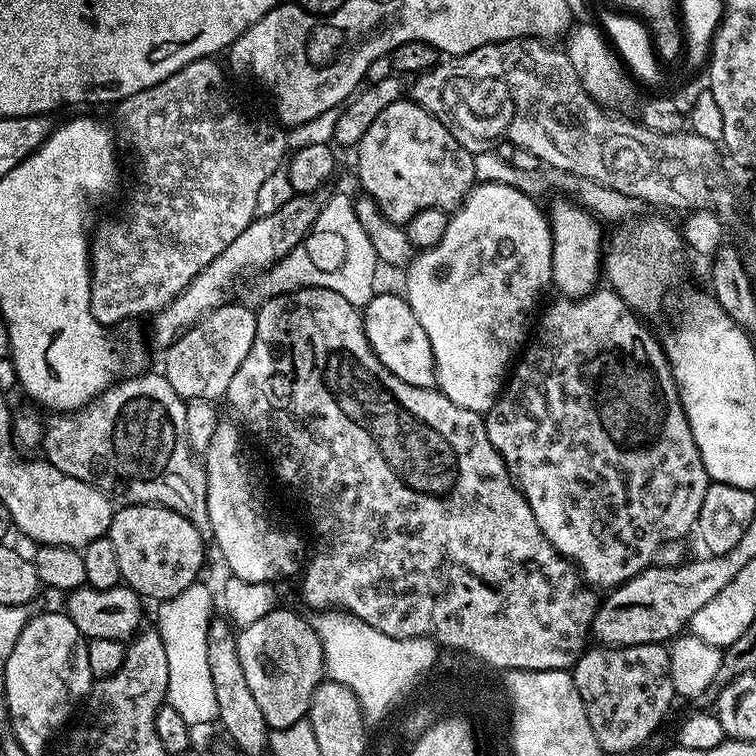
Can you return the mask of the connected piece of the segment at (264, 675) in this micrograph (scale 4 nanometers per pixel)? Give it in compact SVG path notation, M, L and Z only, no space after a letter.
M277 606L267 612L258 622L239 629L239 639L257 640L260 643L260 660L244 660L246 682L262 706L269 729L275 730L294 726L307 717L312 696L321 687L325 679L323 650L320 635L315 627L308 624L296 612Z

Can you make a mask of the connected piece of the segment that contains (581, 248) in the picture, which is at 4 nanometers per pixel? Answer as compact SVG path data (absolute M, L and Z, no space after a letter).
M568 198L556 199L552 209L549 207L546 212L554 242L552 284L560 291L557 293L561 297L587 296L602 280L602 249L606 244L606 232L604 236L601 221L584 207Z

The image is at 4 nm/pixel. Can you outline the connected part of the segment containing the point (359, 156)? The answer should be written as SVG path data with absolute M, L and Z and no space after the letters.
M411 98L395 100L378 118L374 118L370 130L362 134L360 143L355 145L356 176L360 179L363 195L369 196L380 215L392 224L407 225L410 218L414 218L427 208L442 208L455 210L468 197L477 183L474 172L473 153L467 152L459 142L422 106L418 106Z

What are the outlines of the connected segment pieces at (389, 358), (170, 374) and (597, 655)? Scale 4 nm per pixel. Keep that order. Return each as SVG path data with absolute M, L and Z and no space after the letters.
M377 291L369 304L362 309L364 318L364 333L374 350L378 354L378 362L390 370L402 382L410 386L431 388L436 384L436 363L434 350L430 350L430 338L426 338L426 330L422 330L422 322L414 318L414 310L410 310L403 295L392 292Z
M229 302L202 317L193 328L186 329L163 353L162 374L174 386L184 401L210 400L227 397L228 387L238 366L250 354L250 342L254 342L256 314L244 304Z
M664 644L595 647L589 647L572 665L572 681L582 698L582 706L586 706L586 718L590 718L590 730L598 738L601 753L630 752L642 747L655 734L674 701L668 673L669 649Z

